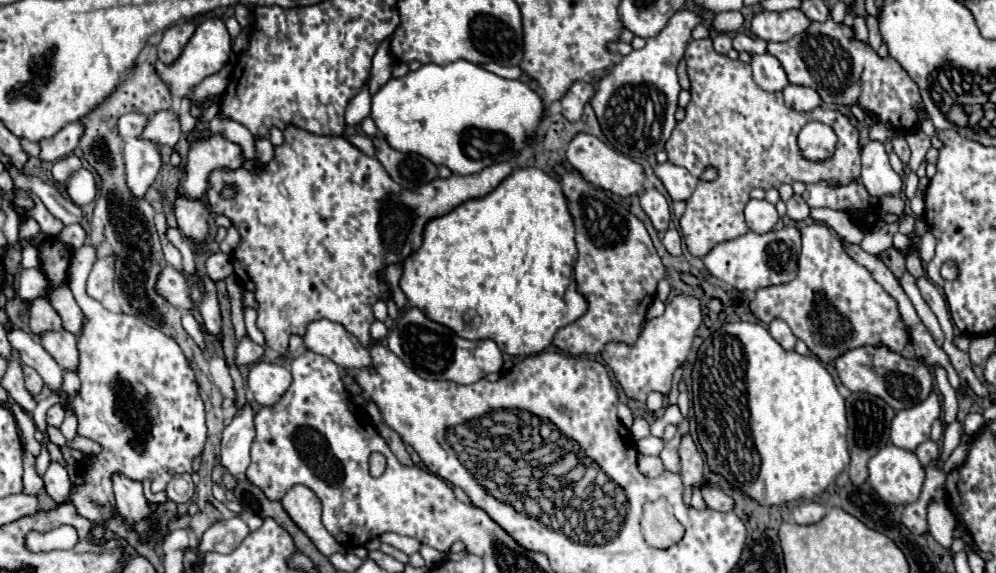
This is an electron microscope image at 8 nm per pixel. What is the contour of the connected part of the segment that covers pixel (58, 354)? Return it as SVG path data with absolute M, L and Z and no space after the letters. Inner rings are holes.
M50 330L40 336L40 344L44 350L58 362L62 370L76 370L78 366L78 348L76 348L76 336L68 330Z

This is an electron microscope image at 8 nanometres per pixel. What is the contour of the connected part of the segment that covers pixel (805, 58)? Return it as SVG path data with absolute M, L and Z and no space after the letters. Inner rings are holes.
M828 18L824 24L812 26L788 42L768 42L767 51L782 62L792 84L802 84L818 90L826 104L860 104L878 120L890 122L898 132L912 130L918 124L916 108L922 106L918 86L908 78L900 64L892 58L882 58L866 44L854 38L854 30L844 24L834 24ZM896 80L896 86L894 86Z

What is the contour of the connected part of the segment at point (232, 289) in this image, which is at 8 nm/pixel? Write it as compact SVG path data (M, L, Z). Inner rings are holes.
M234 274L226 278L226 286L228 286L230 304L232 304L232 324L234 324L234 330L236 330L236 342L240 342L246 336L244 318L242 318L242 288L238 286Z

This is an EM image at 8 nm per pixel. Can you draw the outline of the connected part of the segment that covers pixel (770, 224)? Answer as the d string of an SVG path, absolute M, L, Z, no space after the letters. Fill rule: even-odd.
M750 200L744 208L744 214L746 214L748 228L756 234L770 232L774 228L774 224L778 222L776 208L766 200Z

